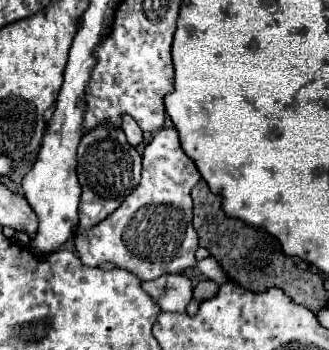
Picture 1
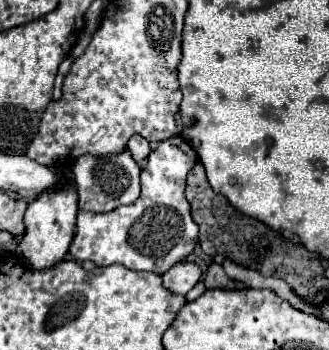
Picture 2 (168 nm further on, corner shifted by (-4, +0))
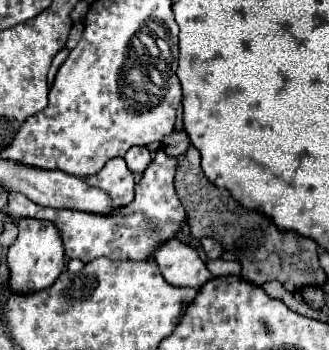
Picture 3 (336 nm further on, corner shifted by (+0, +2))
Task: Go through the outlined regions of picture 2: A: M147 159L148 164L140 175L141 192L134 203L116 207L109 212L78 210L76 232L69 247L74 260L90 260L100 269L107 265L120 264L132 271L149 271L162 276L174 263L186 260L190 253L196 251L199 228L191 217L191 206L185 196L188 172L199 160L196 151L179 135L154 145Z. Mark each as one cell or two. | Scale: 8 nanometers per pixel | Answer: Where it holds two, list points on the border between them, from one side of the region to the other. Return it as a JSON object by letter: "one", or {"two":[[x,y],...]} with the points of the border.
{"A":"one"}

